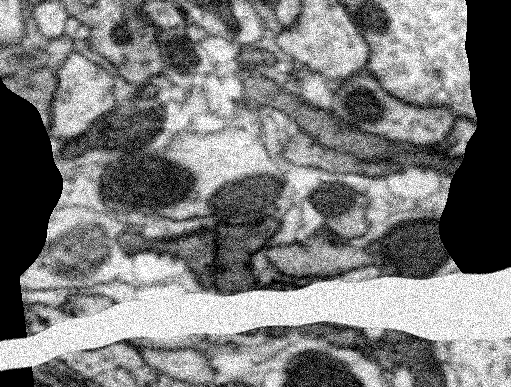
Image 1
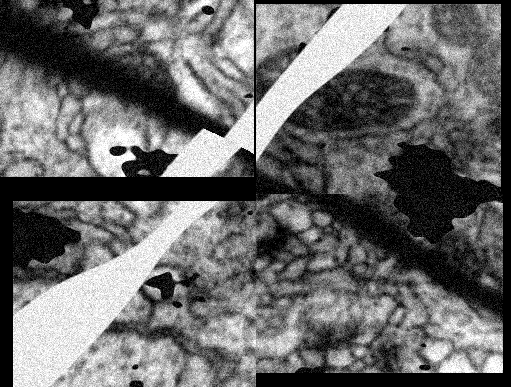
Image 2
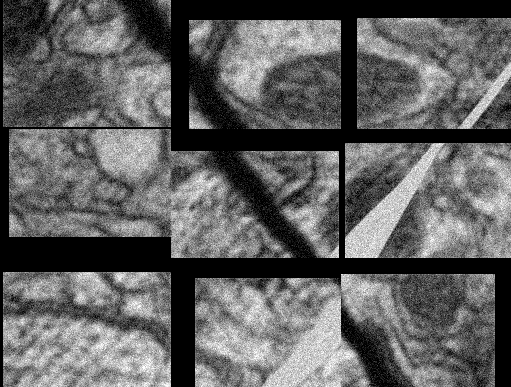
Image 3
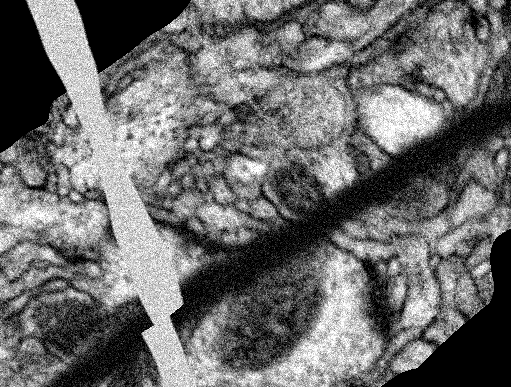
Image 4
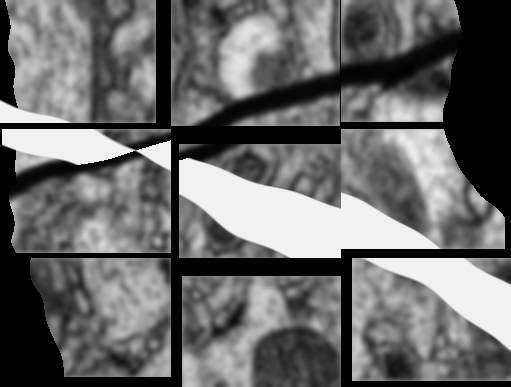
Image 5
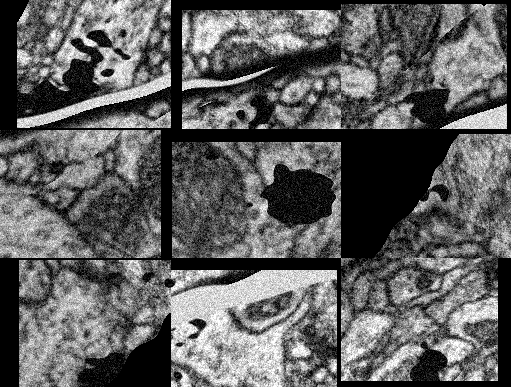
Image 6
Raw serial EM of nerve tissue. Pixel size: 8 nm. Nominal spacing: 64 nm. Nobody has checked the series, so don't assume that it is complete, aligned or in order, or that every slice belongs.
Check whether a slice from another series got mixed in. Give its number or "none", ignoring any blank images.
1

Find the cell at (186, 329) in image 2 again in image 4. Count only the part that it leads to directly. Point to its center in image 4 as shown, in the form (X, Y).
(289, 38)

